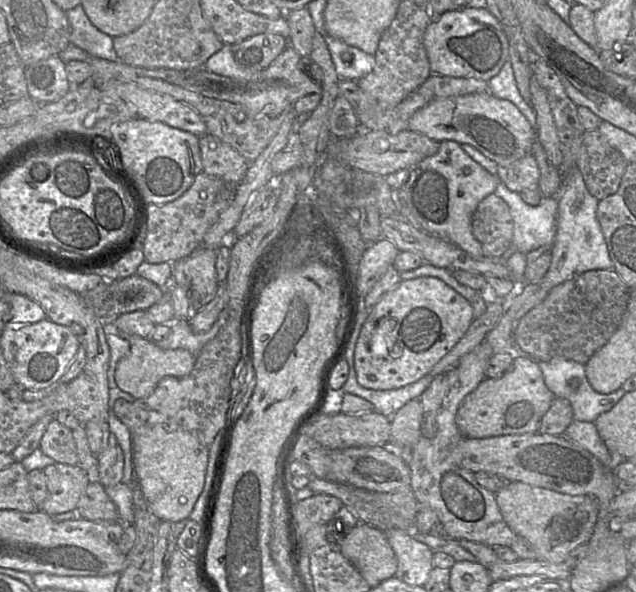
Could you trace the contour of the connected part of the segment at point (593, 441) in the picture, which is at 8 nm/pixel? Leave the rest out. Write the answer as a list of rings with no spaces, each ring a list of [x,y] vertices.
[[[573,420],[560,436],[564,436],[589,451],[605,468],[612,471],[614,457],[600,438],[593,422]]]

